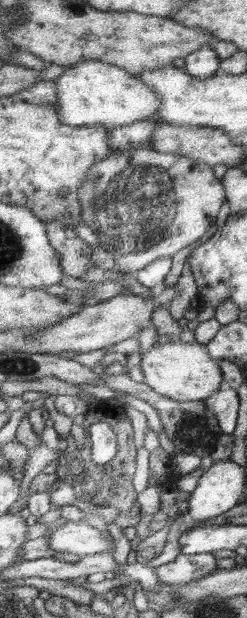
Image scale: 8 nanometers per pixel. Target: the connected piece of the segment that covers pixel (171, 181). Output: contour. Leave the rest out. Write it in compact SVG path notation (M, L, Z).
M140 146L128 152L116 151L96 163L89 171L89 179L80 190L80 207L84 225L98 234L103 248L114 255L114 271L134 274L163 257L171 257L196 243L212 225L224 203L222 183L214 177L211 165L173 153L160 153L151 146Z

